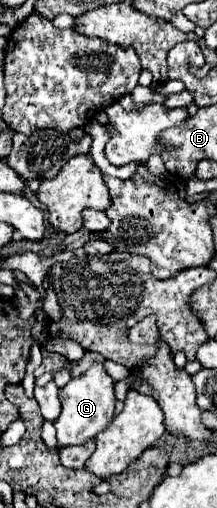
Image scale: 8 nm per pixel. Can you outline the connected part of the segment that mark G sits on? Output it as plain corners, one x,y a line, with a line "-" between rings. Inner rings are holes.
92,363
88,371
84,371
78,377
72,377
68,385
60,389
60,403
62,413
58,421
54,423
58,431
58,445
82,445
88,439
94,439
100,431
108,427
108,423
114,417
114,379
106,373
102,363

